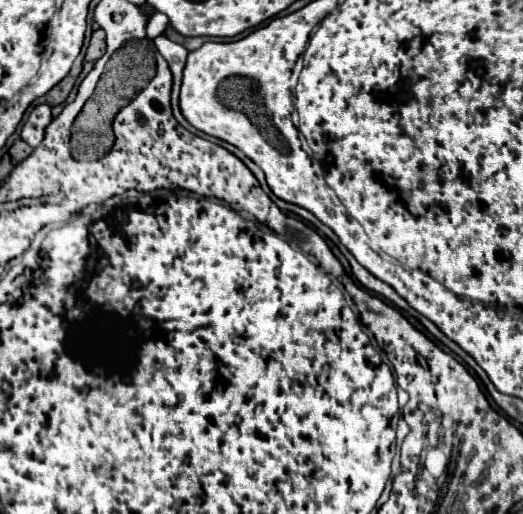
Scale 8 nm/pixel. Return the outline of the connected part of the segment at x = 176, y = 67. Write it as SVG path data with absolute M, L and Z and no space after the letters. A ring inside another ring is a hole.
M157 36L155 40L153 40L153 44L155 44L155 48L163 54L163 58L167 60L167 64L169 64L169 68L171 68L171 72L173 72L173 98L171 98L171 102L173 102L173 110L175 110L175 114L179 114L177 110L179 110L179 86L181 86L181 72L183 72L183 68L185 68L185 60L187 60L187 50L185 50L185 46L181 46L181 44L175 44L175 42L171 42L167 36Z

